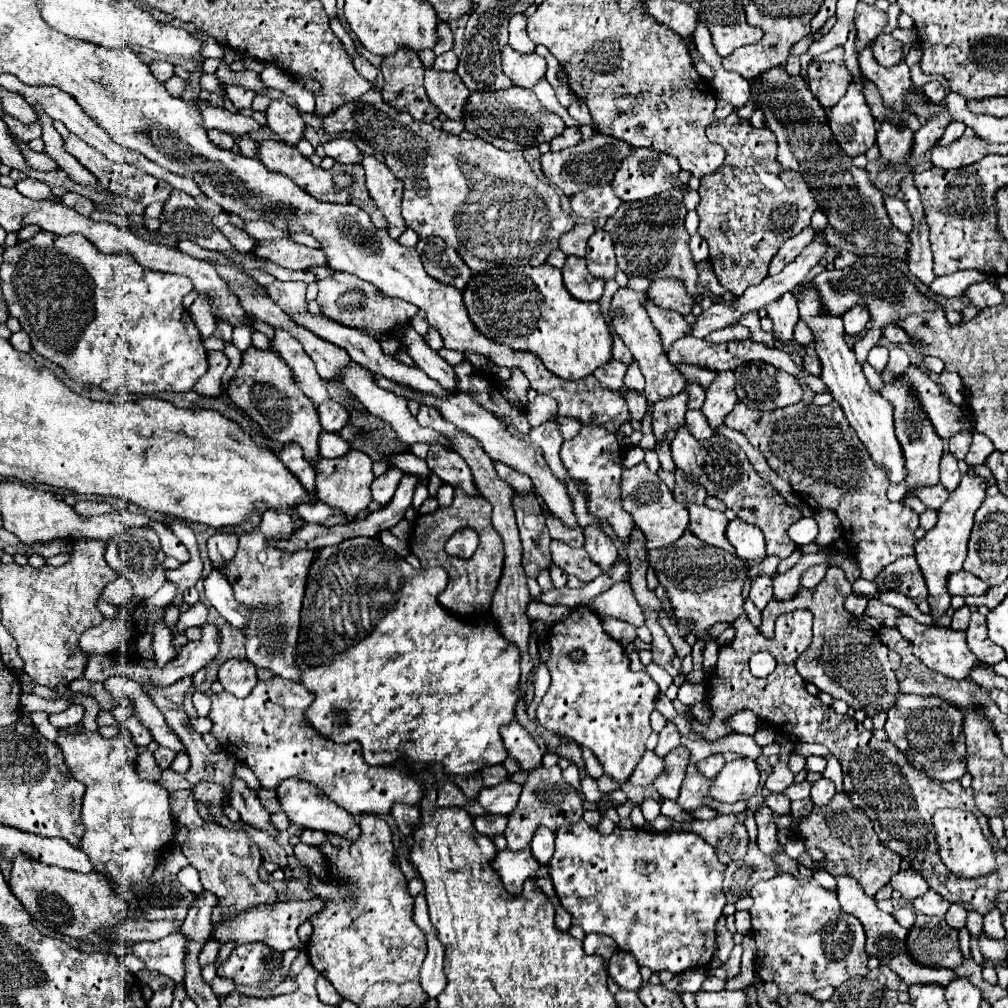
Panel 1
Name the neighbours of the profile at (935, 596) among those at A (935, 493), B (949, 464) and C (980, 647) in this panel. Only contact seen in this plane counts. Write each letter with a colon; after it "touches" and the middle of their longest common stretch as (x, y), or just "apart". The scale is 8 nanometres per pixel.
A: touches (944, 501)
B: touches (958, 484)
C: apart

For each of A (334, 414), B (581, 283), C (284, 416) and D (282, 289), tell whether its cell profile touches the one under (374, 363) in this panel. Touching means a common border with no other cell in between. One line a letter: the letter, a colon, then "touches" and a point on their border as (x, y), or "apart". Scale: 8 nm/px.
A: apart
B: apart
C: apart
D: touches (298, 312)

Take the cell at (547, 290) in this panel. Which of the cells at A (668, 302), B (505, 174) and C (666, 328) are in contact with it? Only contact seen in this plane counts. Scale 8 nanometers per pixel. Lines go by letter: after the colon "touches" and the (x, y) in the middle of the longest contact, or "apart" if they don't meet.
A: apart
B: touches (491, 268)
C: apart

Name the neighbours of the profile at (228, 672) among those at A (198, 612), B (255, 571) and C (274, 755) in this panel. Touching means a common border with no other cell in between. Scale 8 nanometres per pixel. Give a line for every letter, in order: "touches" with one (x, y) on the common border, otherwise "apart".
A: apart
B: touches (251, 662)
C: touches (240, 697)

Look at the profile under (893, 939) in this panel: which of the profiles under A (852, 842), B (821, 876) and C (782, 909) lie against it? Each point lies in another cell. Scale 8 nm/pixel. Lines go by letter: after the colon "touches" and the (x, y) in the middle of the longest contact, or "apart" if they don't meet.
A: touches (858, 882)
B: touches (835, 883)
C: touches (857, 919)

